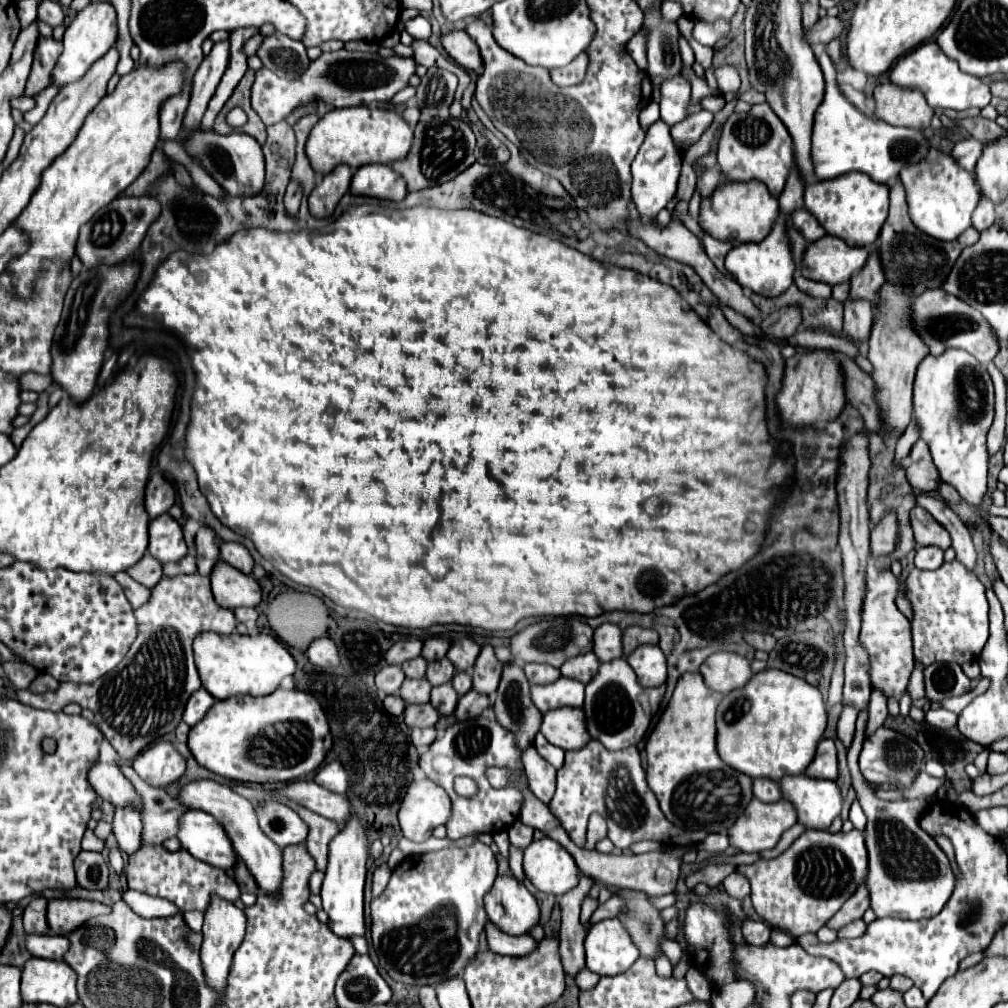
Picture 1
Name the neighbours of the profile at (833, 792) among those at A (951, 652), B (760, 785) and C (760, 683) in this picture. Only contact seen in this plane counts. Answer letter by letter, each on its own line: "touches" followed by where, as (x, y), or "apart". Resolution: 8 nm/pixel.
A: apart
B: touches (780, 789)
C: touches (791, 774)

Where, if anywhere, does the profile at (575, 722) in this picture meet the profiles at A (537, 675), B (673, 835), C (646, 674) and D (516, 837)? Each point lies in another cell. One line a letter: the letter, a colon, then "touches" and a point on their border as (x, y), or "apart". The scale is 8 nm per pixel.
A: apart
B: touches (579, 748)
C: apart
D: apart

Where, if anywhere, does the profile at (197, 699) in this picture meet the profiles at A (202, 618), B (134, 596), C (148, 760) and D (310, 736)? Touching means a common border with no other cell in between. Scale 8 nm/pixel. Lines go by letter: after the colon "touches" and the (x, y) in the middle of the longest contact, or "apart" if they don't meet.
A: touches (187, 700)
B: apart
C: apart
D: touches (205, 714)

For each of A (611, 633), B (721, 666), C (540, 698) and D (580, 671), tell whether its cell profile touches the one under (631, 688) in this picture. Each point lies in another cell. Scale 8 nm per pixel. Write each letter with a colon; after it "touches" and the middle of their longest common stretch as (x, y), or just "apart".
A: touches (612, 659)
B: apart
C: touches (584, 696)
D: touches (595, 674)

